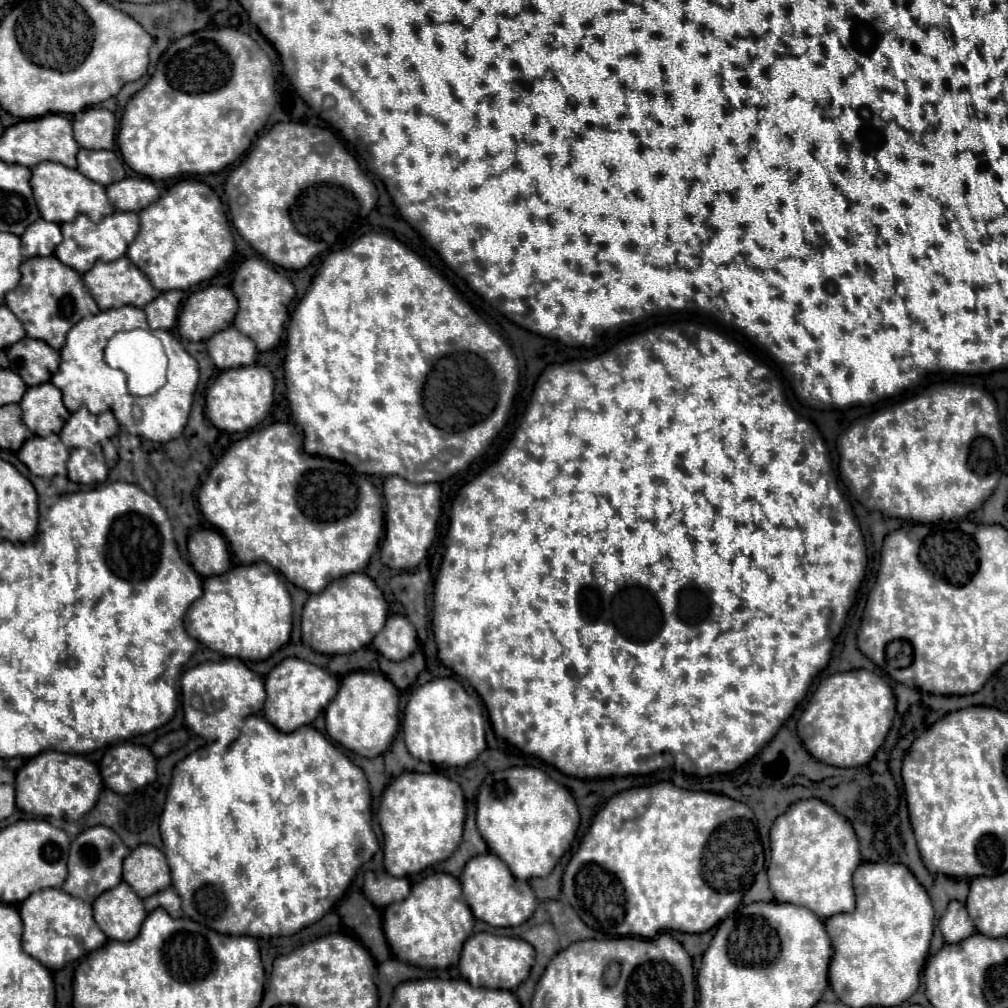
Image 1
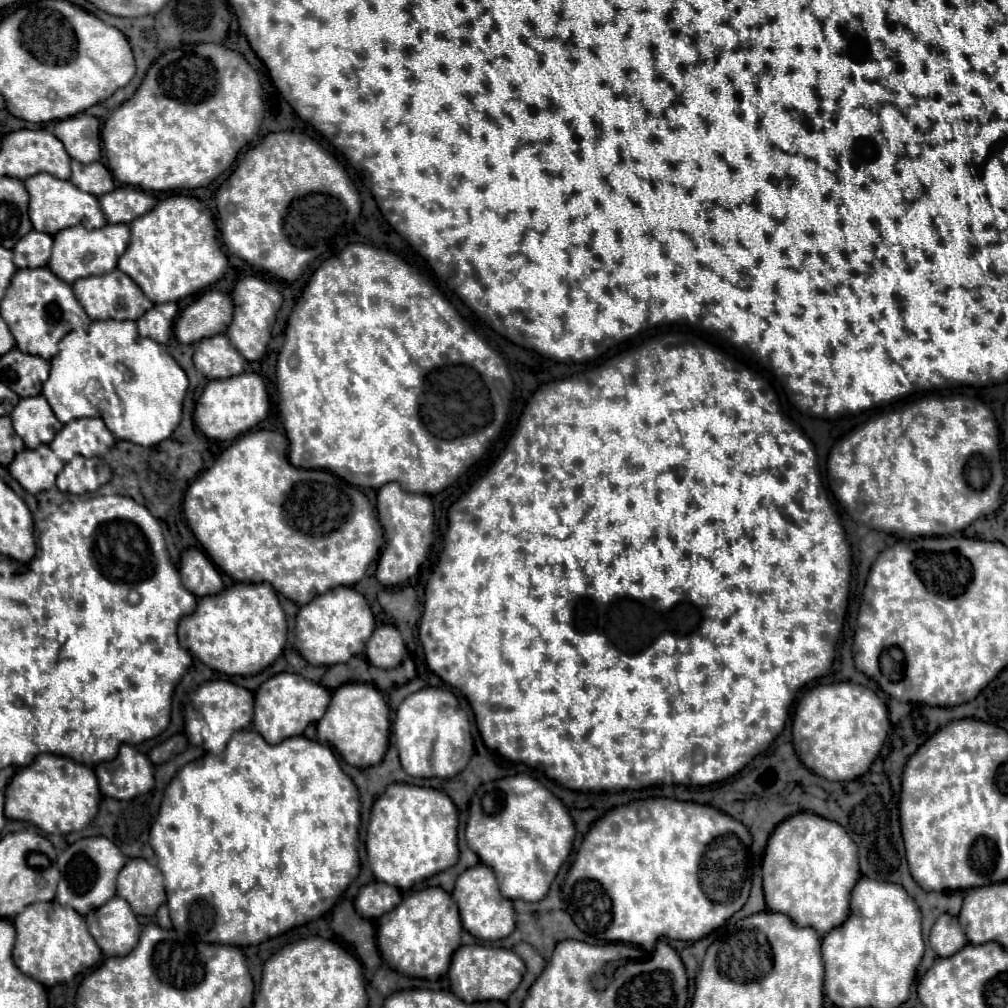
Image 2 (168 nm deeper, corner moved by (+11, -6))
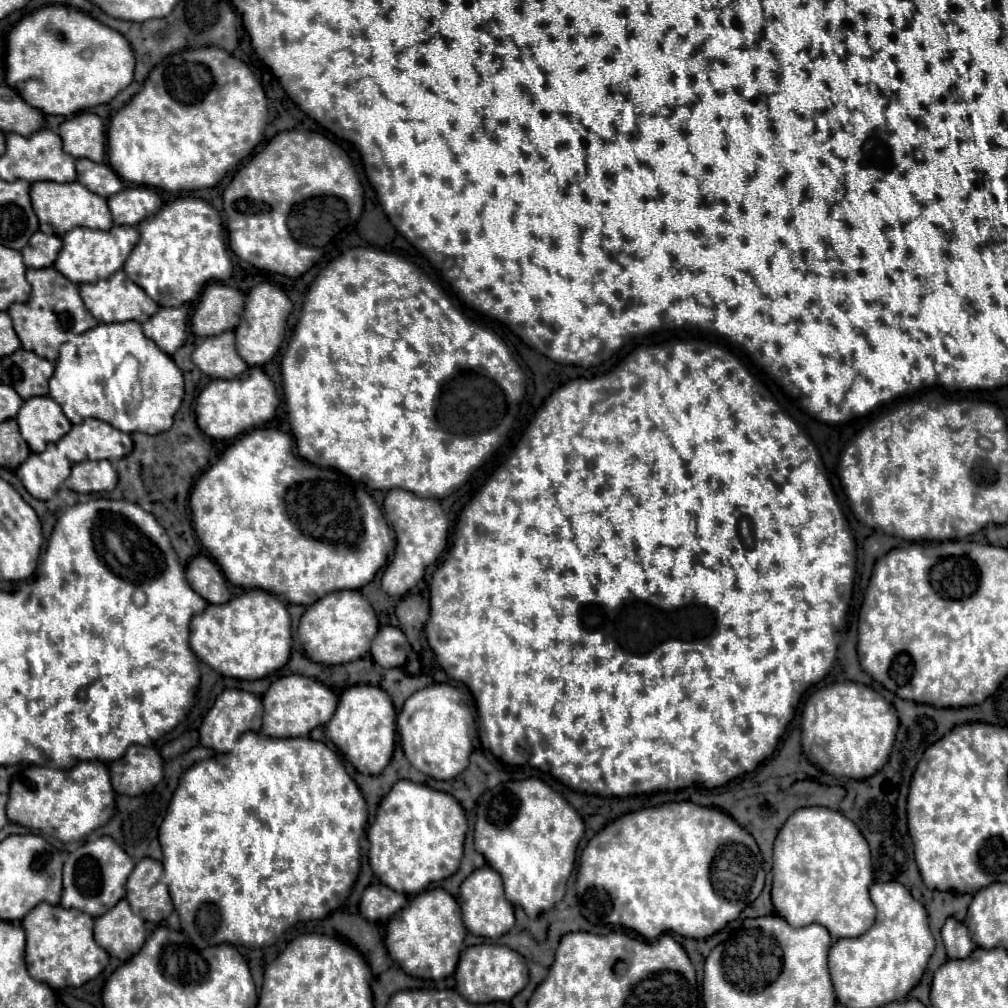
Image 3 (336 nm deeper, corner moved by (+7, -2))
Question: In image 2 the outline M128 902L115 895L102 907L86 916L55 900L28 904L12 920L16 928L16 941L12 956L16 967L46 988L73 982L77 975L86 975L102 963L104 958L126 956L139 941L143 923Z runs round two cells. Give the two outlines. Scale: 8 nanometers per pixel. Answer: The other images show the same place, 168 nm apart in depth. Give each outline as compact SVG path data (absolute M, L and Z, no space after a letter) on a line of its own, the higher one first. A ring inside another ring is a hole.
M115 895L102 907L86 914L90 935L96 940L104 958L126 956L139 941L143 923L128 902Z
M55 900L28 904L12 920L16 941L12 956L16 967L46 988L73 982L77 975L86 975L102 963L104 956L90 935L85 916Z

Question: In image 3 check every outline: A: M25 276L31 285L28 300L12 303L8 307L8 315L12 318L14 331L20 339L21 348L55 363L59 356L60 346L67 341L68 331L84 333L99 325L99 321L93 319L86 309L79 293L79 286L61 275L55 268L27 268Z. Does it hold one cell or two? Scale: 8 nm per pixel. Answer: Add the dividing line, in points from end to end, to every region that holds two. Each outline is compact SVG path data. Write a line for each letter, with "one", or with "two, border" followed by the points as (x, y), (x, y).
A: one

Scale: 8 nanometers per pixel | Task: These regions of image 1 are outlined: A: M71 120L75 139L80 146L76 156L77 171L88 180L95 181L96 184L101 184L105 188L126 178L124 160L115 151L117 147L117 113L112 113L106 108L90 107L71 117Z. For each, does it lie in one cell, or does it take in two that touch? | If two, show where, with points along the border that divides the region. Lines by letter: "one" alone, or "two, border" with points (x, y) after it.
A: two, border (80, 148), (97, 149), (114, 150)

